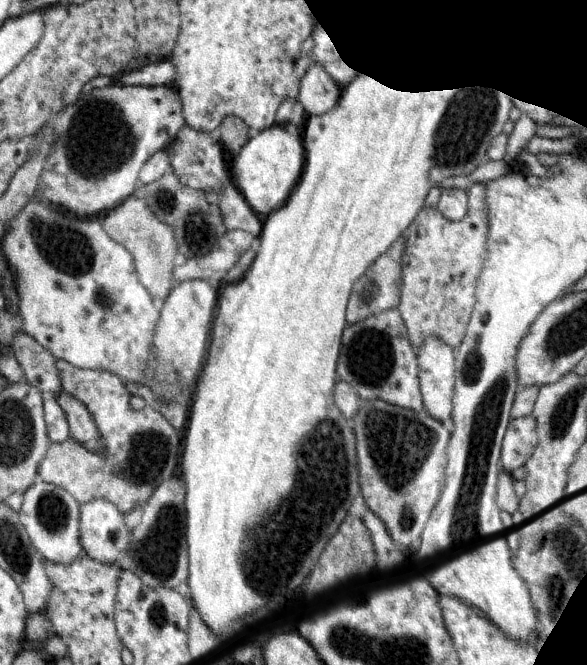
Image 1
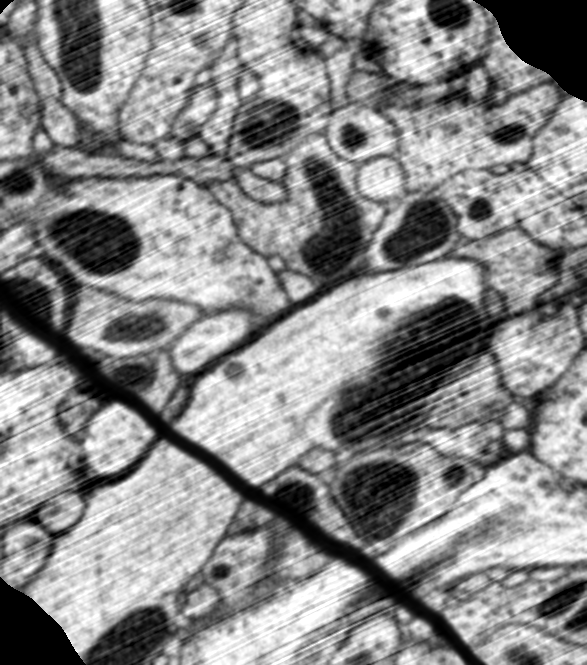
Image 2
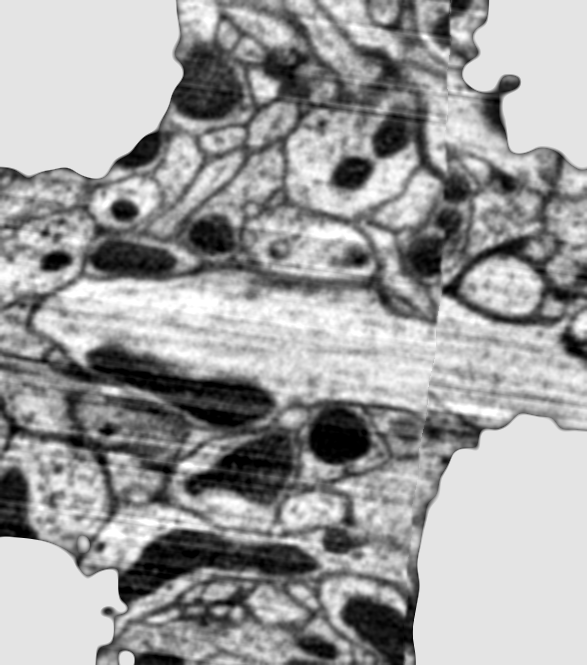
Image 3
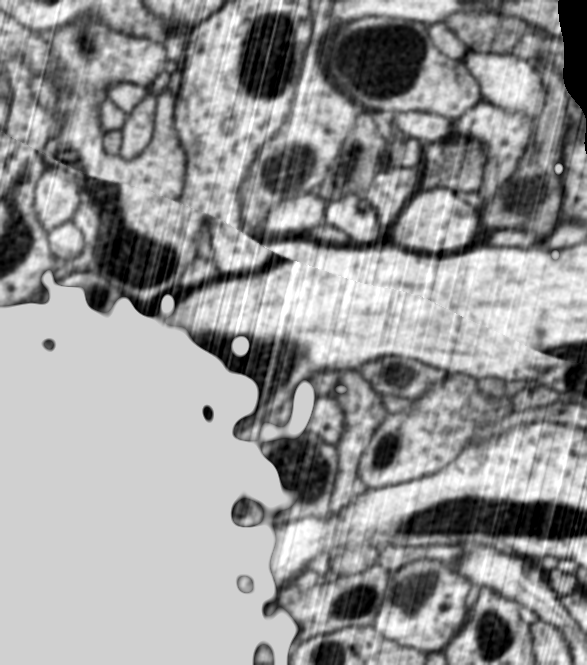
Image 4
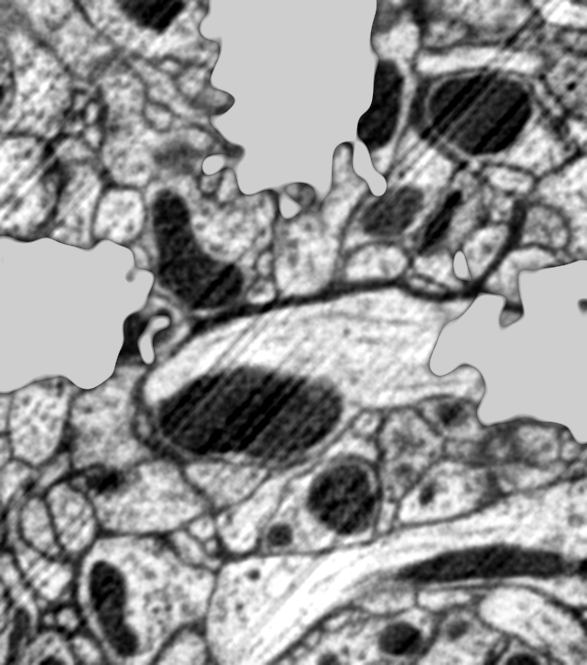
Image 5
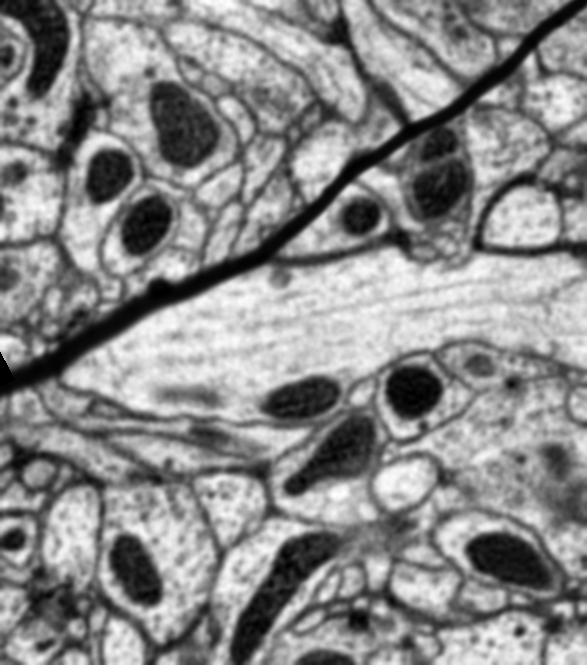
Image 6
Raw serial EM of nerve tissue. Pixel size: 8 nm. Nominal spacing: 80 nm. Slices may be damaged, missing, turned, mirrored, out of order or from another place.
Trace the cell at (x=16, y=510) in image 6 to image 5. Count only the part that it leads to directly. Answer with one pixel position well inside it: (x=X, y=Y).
(x=51, y=578)

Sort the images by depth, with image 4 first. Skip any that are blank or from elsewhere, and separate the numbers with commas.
4, 5, 2, 1, 3, 6

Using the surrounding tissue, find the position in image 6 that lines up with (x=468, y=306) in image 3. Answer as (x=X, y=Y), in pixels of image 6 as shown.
(x=500, y=251)

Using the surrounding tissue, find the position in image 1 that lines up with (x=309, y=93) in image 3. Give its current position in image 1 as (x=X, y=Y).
(x=21, y=332)

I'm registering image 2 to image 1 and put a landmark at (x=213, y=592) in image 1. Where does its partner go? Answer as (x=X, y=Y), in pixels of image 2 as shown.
(x=472, y=268)

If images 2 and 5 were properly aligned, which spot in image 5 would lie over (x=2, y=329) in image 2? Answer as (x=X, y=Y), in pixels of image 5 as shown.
(x=545, y=120)

